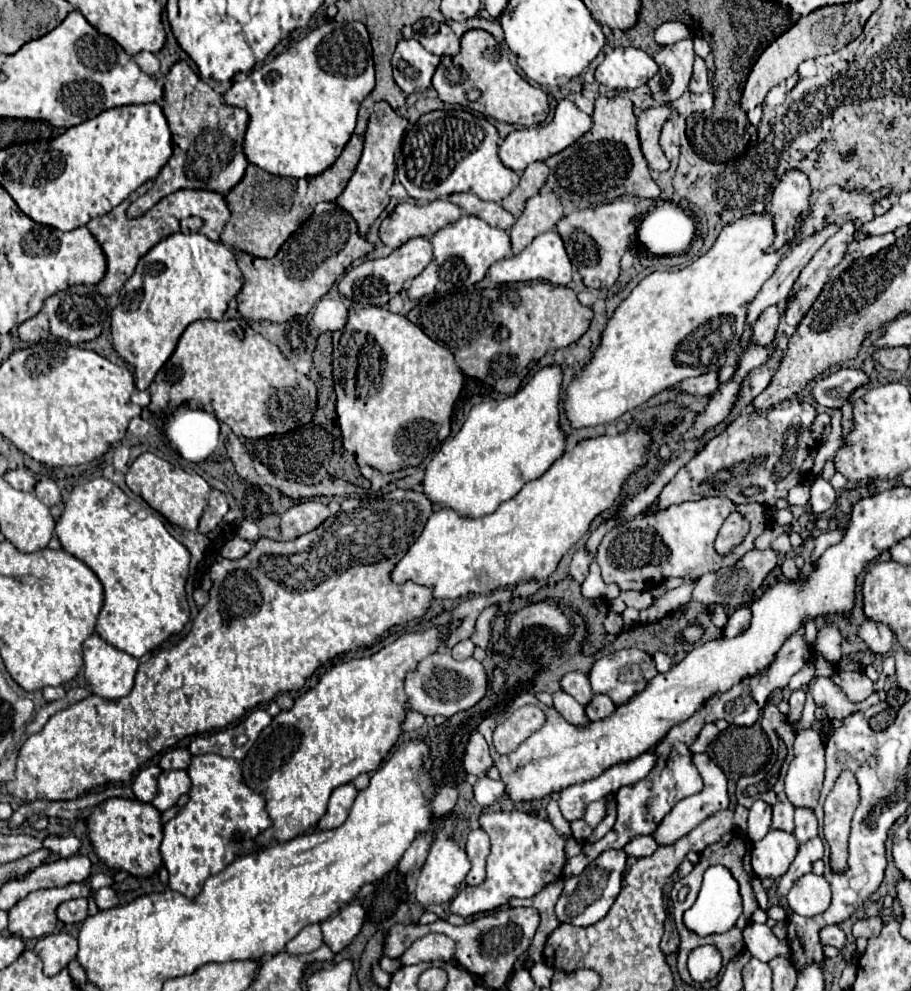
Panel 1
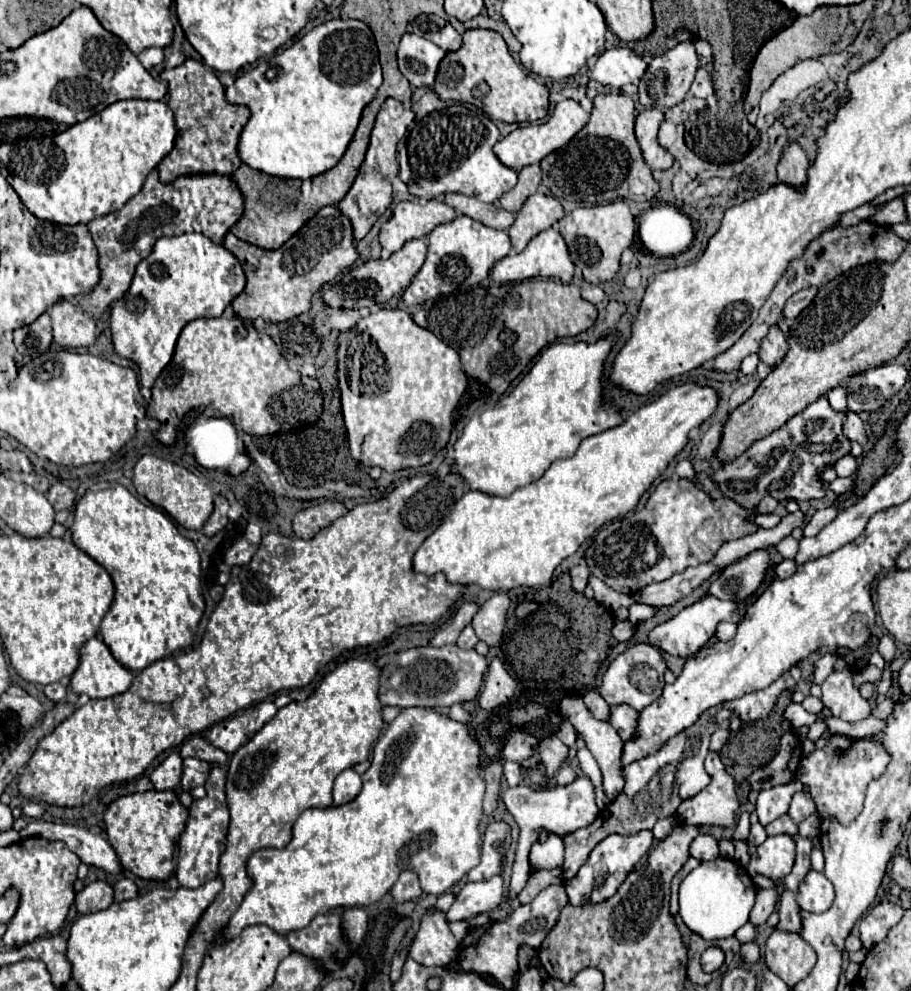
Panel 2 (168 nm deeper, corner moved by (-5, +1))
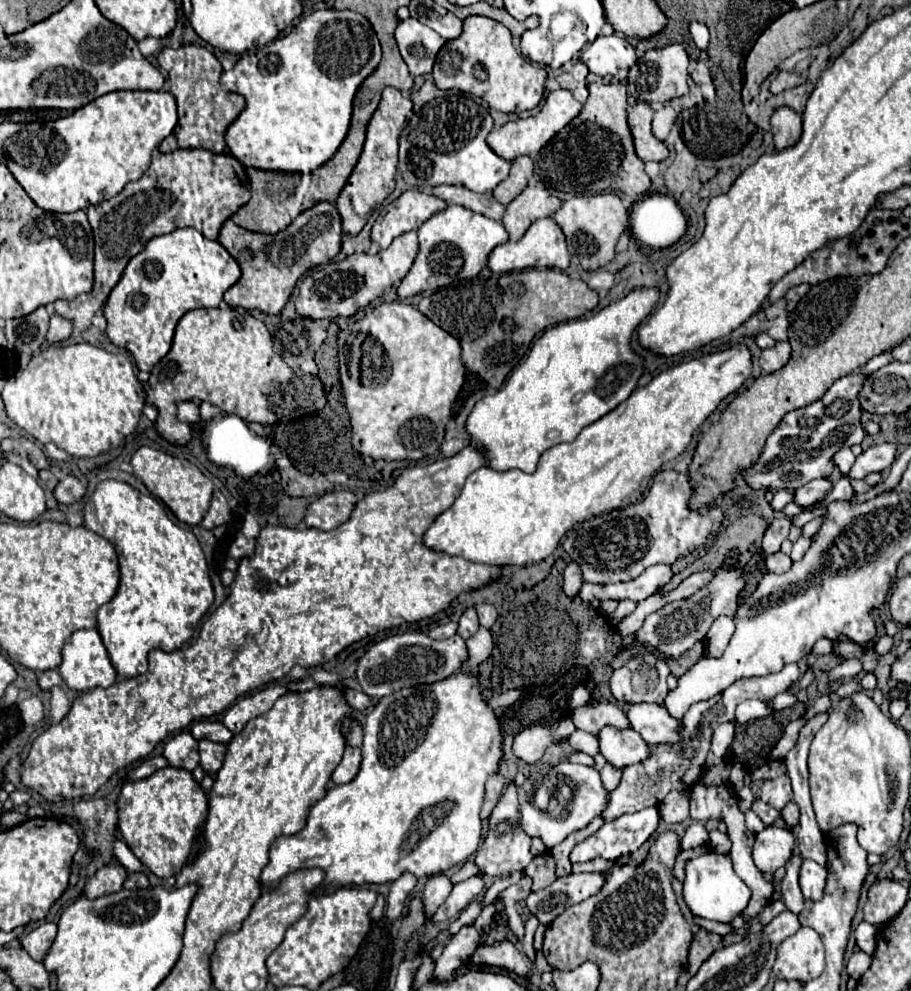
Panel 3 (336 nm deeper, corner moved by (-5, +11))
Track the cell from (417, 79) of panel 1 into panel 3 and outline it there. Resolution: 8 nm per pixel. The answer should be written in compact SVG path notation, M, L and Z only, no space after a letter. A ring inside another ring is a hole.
M413 17L399 21L395 29L395 39L413 77L431 73L435 57L445 45L445 39L439 33Z

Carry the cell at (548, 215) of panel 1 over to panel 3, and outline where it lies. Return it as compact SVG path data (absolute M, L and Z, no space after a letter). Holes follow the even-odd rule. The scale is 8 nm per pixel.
M525 187L505 209L503 225L509 233L509 241L519 241L535 219L551 217L561 207L557 196L541 187Z

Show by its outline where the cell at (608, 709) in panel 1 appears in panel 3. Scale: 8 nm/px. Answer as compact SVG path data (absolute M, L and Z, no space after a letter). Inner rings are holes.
M637 703L629 707L629 723L641 733L641 737L649 745L659 743L679 743L681 737L681 721L669 717L669 711L657 703Z

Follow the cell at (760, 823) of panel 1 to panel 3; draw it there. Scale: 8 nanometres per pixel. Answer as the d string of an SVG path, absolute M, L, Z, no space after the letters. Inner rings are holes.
M783 775L783 777L777 777L777 779L767 779L761 787L761 799L775 807L777 811L781 811L789 801L791 801L791 783L789 783L789 777Z

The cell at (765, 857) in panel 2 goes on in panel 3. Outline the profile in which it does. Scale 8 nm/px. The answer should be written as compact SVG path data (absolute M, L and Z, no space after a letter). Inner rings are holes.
M765 827L761 833L755 835L753 861L761 873L775 873L791 859L793 847L795 837L789 829Z

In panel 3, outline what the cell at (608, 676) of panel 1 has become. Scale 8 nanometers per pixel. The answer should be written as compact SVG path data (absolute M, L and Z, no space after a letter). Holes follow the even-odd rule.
M651 651L633 657L611 675L611 693L623 703L663 703L667 697L669 665Z

